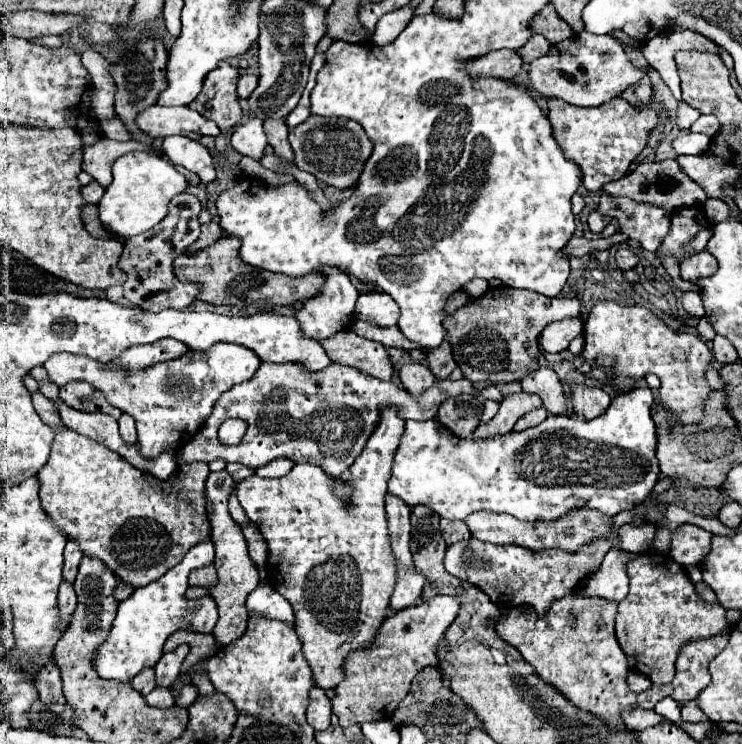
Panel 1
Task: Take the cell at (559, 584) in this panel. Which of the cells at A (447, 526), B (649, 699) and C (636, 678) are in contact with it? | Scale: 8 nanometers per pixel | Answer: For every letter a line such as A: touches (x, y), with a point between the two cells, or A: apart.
A: touches (458, 541)
B: apart
C: apart

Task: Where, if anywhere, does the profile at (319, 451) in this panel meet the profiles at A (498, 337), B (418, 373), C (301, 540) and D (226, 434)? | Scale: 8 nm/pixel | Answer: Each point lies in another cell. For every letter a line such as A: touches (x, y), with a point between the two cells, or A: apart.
A: touches (468, 379)
B: touches (421, 394)
C: touches (375, 428)
D: touches (240, 439)

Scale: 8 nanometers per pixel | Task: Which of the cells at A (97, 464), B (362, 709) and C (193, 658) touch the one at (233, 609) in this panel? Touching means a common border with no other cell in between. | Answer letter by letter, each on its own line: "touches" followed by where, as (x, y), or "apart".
A: touches (206, 505)
B: apart
C: touches (216, 640)

